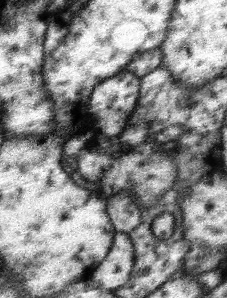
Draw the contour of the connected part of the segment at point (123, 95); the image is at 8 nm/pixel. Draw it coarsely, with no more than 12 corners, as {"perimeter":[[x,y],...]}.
{"perimeter":[[111,77],[92,94],[89,111],[109,141],[135,110],[140,77]]}

